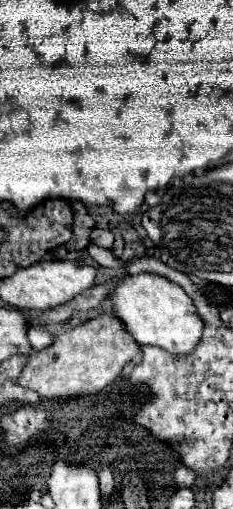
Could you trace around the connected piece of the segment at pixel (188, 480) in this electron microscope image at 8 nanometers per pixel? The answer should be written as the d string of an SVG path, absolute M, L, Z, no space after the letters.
M178 464L176 472L174 472L174 480L176 480L178 488L190 488L194 484L194 480L196 480L196 474L188 466Z

